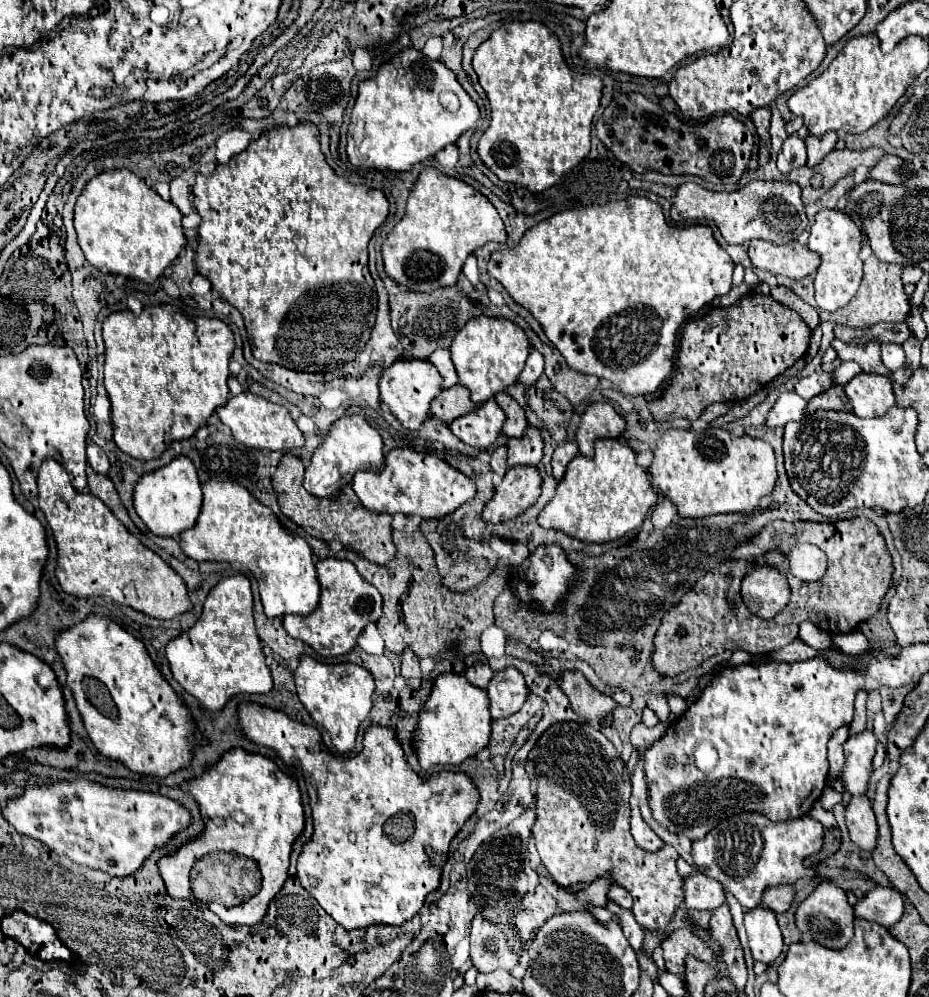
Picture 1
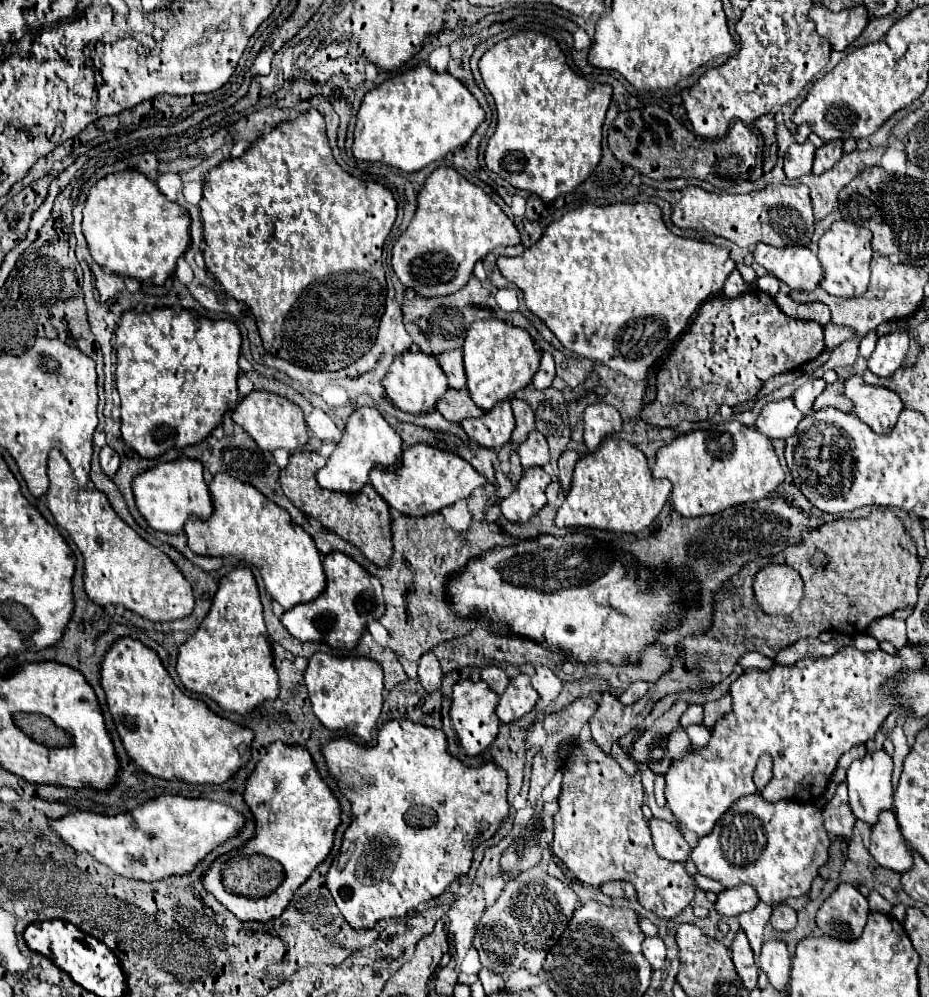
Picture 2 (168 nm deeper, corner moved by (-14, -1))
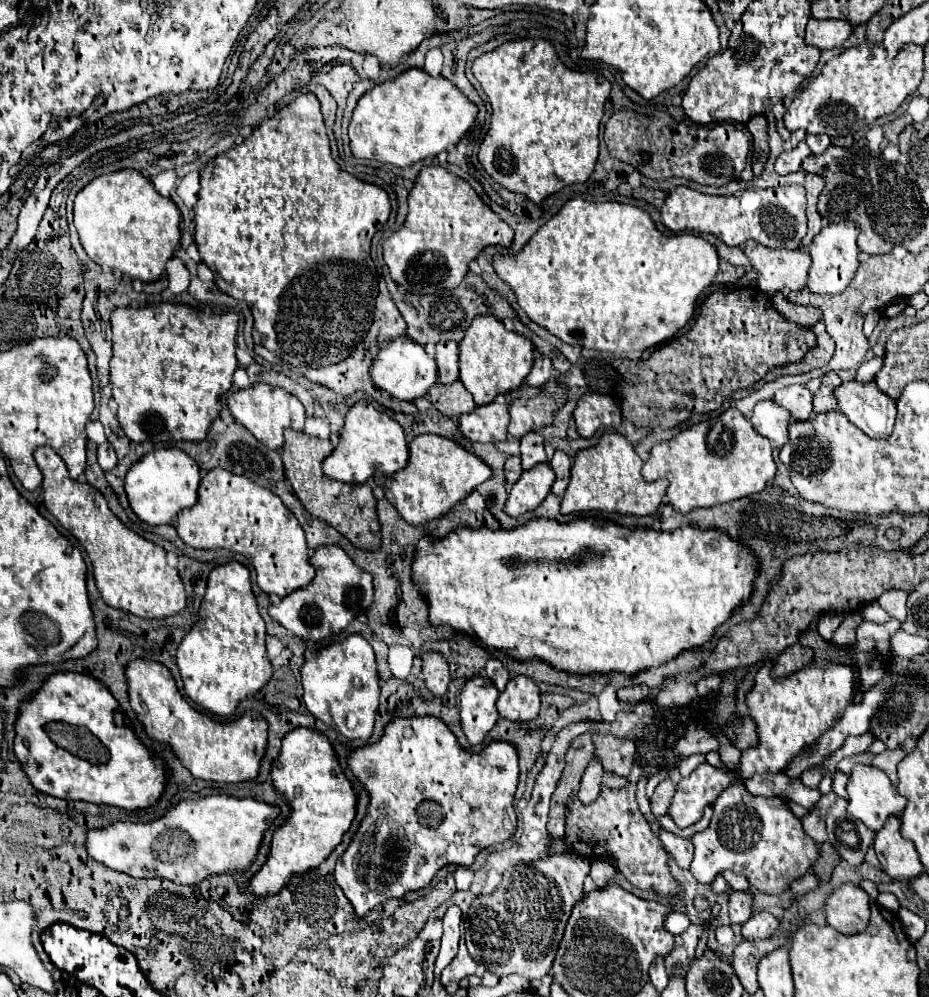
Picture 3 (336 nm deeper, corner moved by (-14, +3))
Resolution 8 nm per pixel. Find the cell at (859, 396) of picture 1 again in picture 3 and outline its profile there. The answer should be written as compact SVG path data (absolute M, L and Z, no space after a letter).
M853 379L841 383L835 389L835 397L847 419L869 437L885 439L891 435L897 415L897 401L879 391L873 381L859 383Z

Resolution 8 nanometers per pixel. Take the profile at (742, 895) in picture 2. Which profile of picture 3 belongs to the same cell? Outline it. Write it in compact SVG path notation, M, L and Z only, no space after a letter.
M731 891L729 893L729 917L733 923L743 925L753 913L753 893L751 891Z

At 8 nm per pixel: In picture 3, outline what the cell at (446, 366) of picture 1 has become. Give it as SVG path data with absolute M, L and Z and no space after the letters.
M455 341L437 343L435 361L439 367L439 383L453 383L459 379L459 349Z

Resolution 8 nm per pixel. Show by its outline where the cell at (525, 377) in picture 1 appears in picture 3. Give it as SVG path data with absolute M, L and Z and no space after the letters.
M539 355L533 363L531 373L527 375L527 385L543 387L551 379L551 359L547 355Z

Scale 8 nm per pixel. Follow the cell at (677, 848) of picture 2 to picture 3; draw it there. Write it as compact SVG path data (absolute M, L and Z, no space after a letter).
M661 829L661 831L659 831L659 841L663 843L665 851L675 859L675 863L677 863L681 869L689 869L691 859L693 859L693 849L691 849L691 841L689 841L689 839L677 837L675 833Z

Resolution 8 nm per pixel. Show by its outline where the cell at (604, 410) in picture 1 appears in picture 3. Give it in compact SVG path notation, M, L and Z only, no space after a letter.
M601 393L583 395L573 411L581 437L593 437L599 427L617 427L621 423L621 407L615 399Z

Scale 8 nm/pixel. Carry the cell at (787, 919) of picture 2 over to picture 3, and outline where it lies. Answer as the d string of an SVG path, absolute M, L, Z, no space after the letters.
M761 911L761 913L755 913L745 925L743 925L743 937L745 939L769 939L777 929L779 929L781 921L767 913L767 911Z

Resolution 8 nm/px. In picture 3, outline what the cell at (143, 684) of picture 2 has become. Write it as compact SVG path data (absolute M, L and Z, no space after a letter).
M135 659L125 667L125 677L131 707L147 737L169 745L195 779L237 783L257 777L259 761L267 745L267 721L263 721L259 713L247 711L235 721L219 723L213 717L195 711L177 691L171 671L157 661Z

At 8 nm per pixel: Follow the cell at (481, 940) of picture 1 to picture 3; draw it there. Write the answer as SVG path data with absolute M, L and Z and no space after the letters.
M571 853L549 855L509 869L503 883L491 895L477 897L469 907L465 943L471 957L497 977L511 973L527 979L545 977L555 959L571 909L583 895L583 879L587 875L589 861L579 861Z

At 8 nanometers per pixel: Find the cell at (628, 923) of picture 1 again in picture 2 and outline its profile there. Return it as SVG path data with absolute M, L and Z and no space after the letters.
M647 937L643 941L643 955L653 969L665 967L665 943L659 937Z

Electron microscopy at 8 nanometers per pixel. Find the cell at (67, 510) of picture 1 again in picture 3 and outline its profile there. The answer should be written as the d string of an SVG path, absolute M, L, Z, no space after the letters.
M39 447L35 461L43 473L45 505L87 551L103 601L141 619L161 619L181 613L187 607L187 593L177 569L167 565L165 549L125 527L107 507L101 491L89 483L73 481L63 459L51 447Z

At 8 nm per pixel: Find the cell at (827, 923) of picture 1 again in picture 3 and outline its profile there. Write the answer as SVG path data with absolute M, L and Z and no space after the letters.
M843 883L825 899L825 913L835 931L859 933L869 923L869 895L853 883Z

